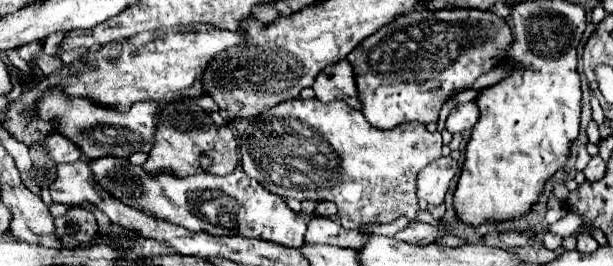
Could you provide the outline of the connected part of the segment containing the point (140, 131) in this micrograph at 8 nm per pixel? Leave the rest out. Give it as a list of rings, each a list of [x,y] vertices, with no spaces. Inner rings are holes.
[[[55,88],[55,92],[47,92],[47,96],[43,96],[39,102],[39,114],[43,116],[43,120],[59,118],[59,134],[75,142],[87,158],[125,158],[135,152],[149,152],[151,144],[155,142],[155,124],[159,120],[159,112],[159,102],[135,102],[129,112],[119,112],[87,102],[83,98],[65,98],[65,94],[59,88]]]

